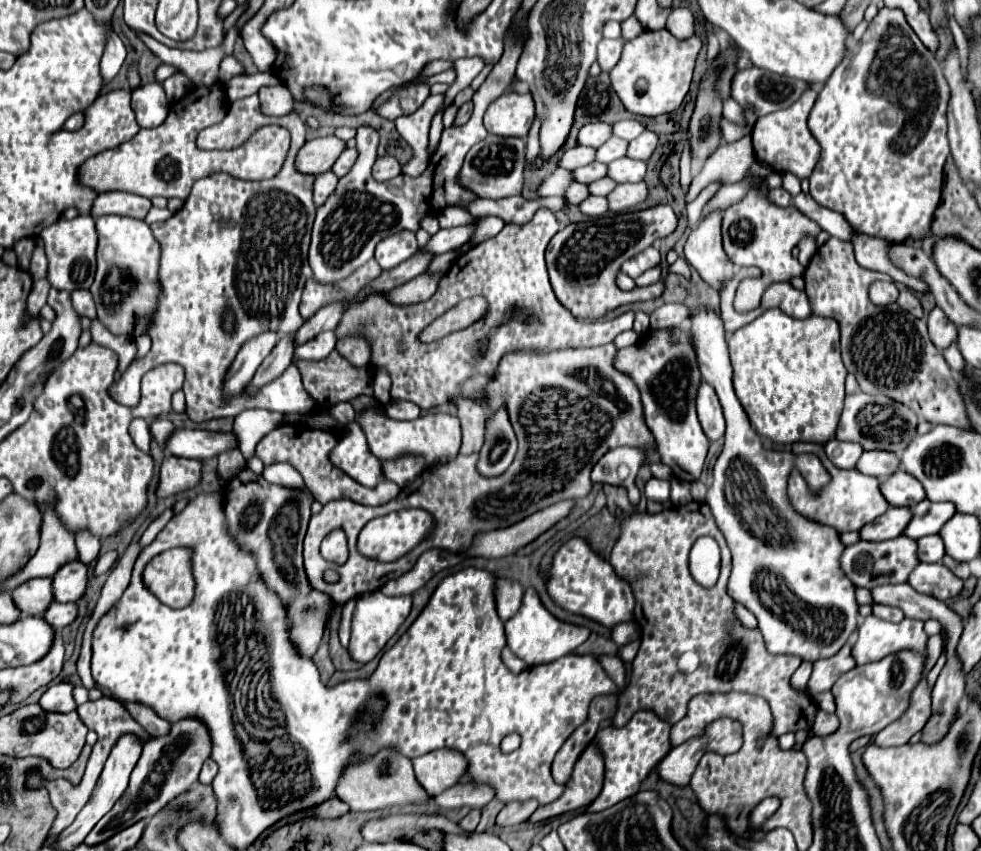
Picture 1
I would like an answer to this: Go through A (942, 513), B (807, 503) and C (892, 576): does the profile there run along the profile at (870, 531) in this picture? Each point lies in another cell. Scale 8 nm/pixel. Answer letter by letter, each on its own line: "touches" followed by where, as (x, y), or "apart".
A: touches (908, 522)
B: touches (874, 519)
C: touches (880, 540)

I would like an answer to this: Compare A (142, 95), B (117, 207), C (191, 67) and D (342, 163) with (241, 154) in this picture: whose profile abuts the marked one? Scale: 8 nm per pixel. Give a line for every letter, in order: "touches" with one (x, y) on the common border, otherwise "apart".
A: touches (161, 124)
B: touches (126, 192)
C: touches (206, 86)
D: apart

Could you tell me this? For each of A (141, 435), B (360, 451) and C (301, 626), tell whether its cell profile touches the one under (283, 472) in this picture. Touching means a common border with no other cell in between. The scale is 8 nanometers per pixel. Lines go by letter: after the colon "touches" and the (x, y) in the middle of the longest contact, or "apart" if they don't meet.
A: apart
B: apart
C: touches (280, 484)

